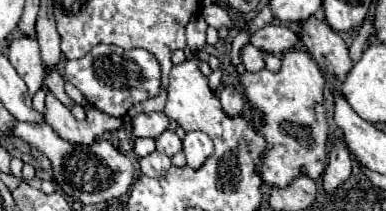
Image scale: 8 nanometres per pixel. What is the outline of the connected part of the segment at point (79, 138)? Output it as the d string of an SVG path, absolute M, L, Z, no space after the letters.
M47 91L47 109L45 109L45 121L57 131L57 135L69 143L79 145L91 145L99 135L115 131L121 127L119 117L111 117L97 107L93 107L93 117L87 115L85 121L77 121L71 111L51 93Z

